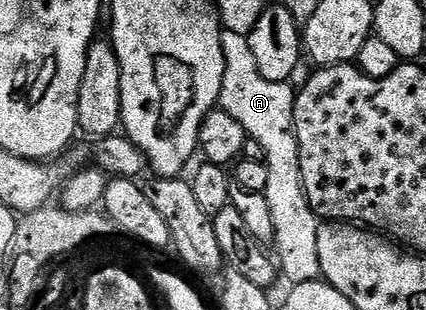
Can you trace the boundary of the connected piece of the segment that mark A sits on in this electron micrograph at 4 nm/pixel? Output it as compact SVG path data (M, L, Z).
M224 31L222 34L222 49L226 57L226 73L222 77L222 93L218 104L219 110L230 113L242 129L246 129L249 139L253 139L265 151L264 163L268 167L270 178L266 180L264 196L270 205L270 217L274 217L274 255L278 260L278 271L281 276L289 279L289 284L311 283L321 278L318 265L318 229L321 220L317 219L314 209L310 209L310 201L302 185L302 165L298 137L294 125L294 101L296 91L291 82L279 83L266 81L262 73L258 73L258 61L254 61L254 53L250 53L248 36Z

